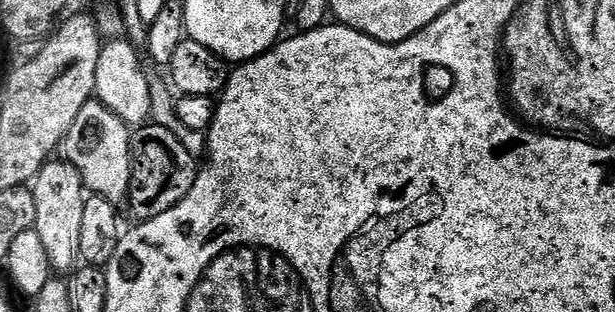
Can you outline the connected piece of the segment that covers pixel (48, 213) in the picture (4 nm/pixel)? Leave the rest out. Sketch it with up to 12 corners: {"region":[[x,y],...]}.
{"region":[[47,160],[32,182],[33,231],[51,269],[80,264],[87,197],[76,166]]}

